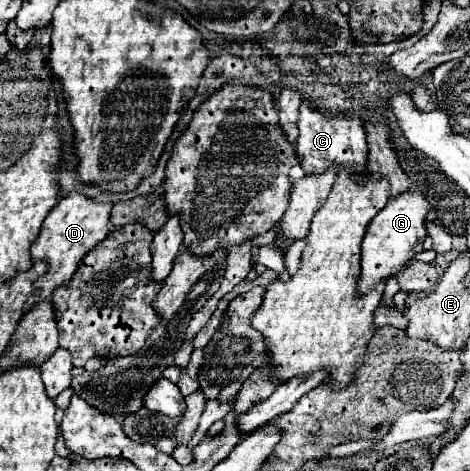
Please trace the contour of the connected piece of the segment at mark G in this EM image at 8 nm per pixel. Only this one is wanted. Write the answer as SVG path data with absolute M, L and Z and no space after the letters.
M407 190L387 202L387 206L371 220L367 226L367 234L361 244L361 278L359 292L371 290L379 280L393 276L401 270L401 264L409 262L417 252L423 250L423 242L427 238L425 218L431 210L429 200L419 190Z

